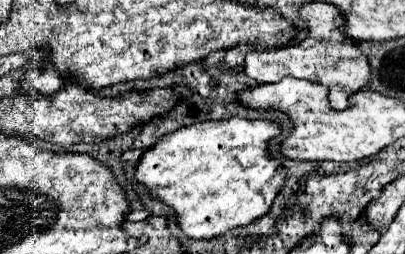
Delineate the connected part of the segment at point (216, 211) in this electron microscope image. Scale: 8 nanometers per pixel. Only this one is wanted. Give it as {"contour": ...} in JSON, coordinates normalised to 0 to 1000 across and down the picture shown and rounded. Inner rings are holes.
{"contour":[[[565,465],[457,496],[353,606],[333,701],[432,827],[442,898],[467,937],[531,937],[669,827],[709,701],[709,669],[664,598],[664,559],[689,528],[689,488],[669,472]]]}

